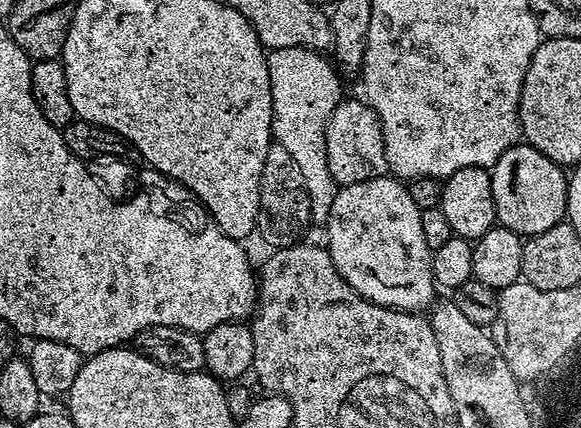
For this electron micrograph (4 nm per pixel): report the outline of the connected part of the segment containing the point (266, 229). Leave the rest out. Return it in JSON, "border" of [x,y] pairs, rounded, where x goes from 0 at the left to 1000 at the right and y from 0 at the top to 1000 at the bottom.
{"border":[[[468,329],[456,364],[449,402],[449,453],[446,456],[441,544],[465,582],[499,579],[513,568],[525,533],[535,523],[535,474],[530,444],[511,379],[492,355],[491,341]]]}

